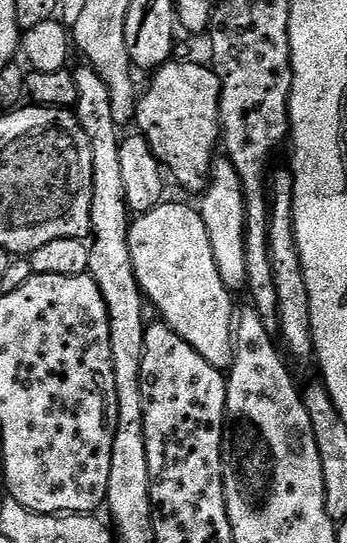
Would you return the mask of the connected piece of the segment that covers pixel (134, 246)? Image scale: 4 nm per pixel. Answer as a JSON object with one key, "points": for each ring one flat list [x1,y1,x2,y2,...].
{"points":[[164,200,156,208,152,208,146,214,139,214,131,221,130,235,128,236,128,248,132,268,136,272,138,287,142,290,145,301,158,309,157,317,172,328,208,364,216,369,229,371,232,361,232,327,236,322,236,309,232,293,220,278,217,271,216,257,213,256,212,244,209,243,208,230,204,220,194,206,185,206,182,202,170,202]]}

